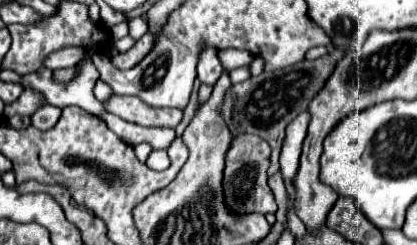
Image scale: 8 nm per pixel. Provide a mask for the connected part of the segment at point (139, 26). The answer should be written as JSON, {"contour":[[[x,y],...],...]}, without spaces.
{"contour":[[[133,18],[133,20],[129,20],[128,24],[129,35],[135,40],[139,40],[147,32],[147,24],[143,18]]]}

